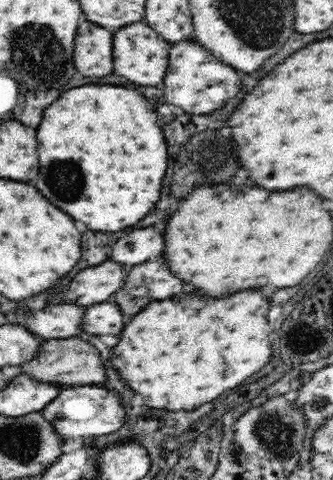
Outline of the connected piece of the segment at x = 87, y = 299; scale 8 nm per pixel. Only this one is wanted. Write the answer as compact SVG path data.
M108 259L96 266L82 269L67 285L66 303L88 307L106 302L122 287L125 267Z

